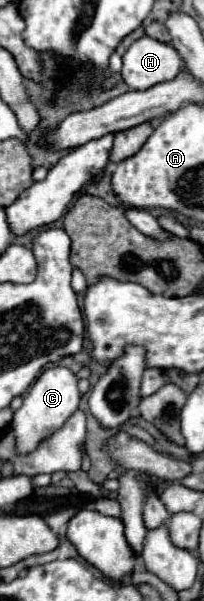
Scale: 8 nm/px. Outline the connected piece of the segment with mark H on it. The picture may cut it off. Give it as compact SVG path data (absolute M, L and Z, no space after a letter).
M143 35L125 51L121 77L129 89L145 91L157 83L171 81L181 71L181 63L183 59L171 45Z

